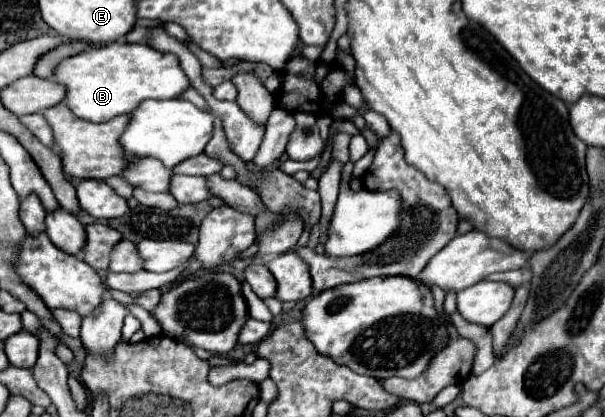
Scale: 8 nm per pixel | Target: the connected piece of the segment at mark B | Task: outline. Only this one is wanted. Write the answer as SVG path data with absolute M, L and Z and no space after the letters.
M108 43L102 47L88 47L86 51L64 59L52 77L56 83L66 85L68 93L64 103L70 107L70 111L86 121L110 121L116 115L132 113L142 101L146 99L174 99L180 97L190 87L188 77L182 73L182 67L178 65L178 57L172 53L162 53L158 49L152 49L146 43Z

